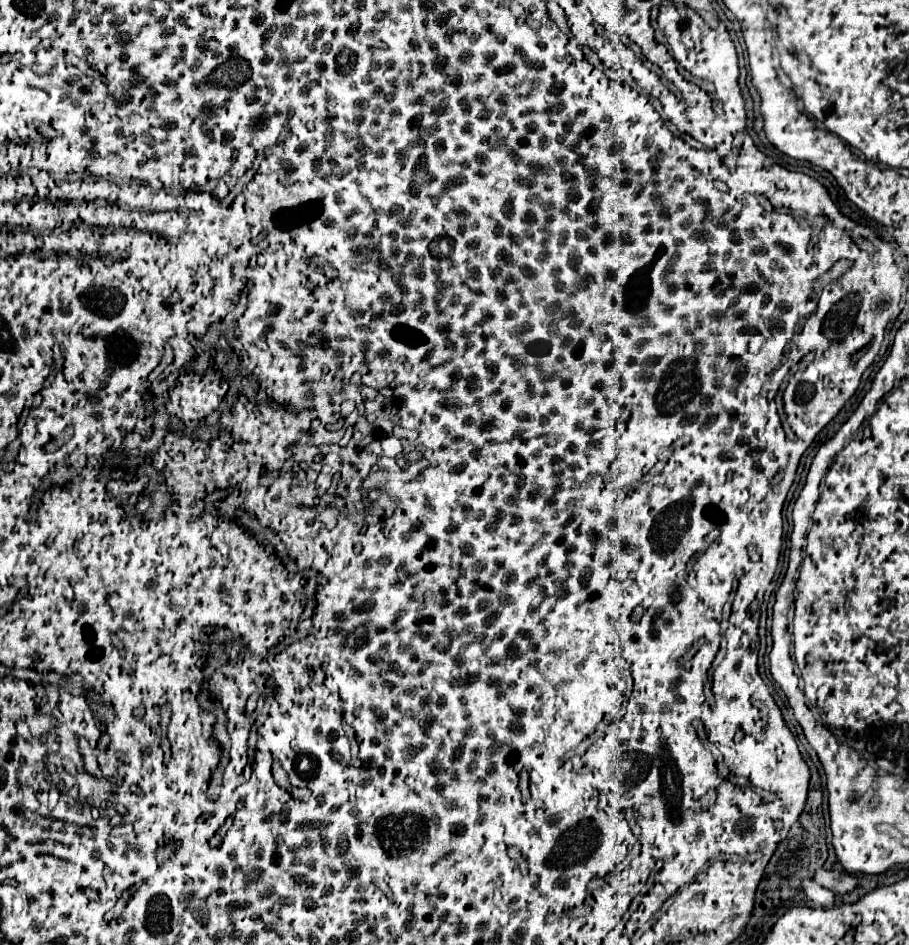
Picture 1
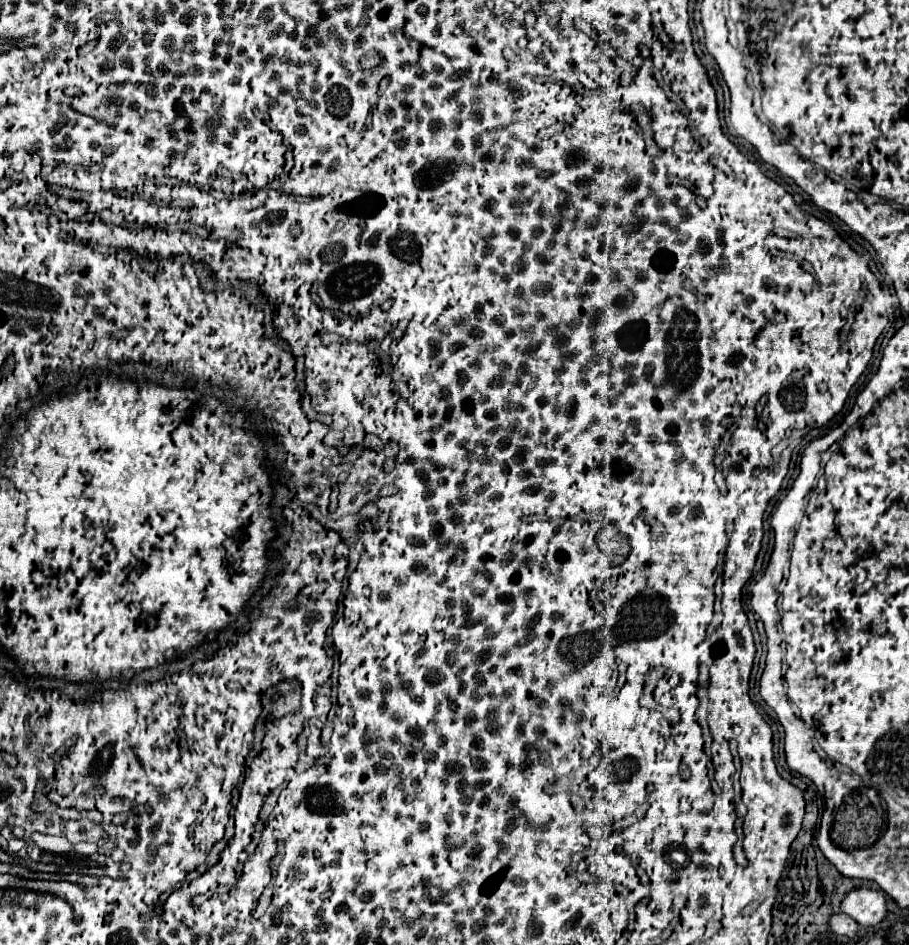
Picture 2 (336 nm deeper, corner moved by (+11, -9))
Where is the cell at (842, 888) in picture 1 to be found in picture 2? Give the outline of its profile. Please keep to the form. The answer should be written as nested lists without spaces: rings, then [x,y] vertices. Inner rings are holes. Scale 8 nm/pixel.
[[[855,887],[843,895],[841,911],[857,919],[857,923],[863,927],[877,925],[887,915],[885,895],[879,889]]]

